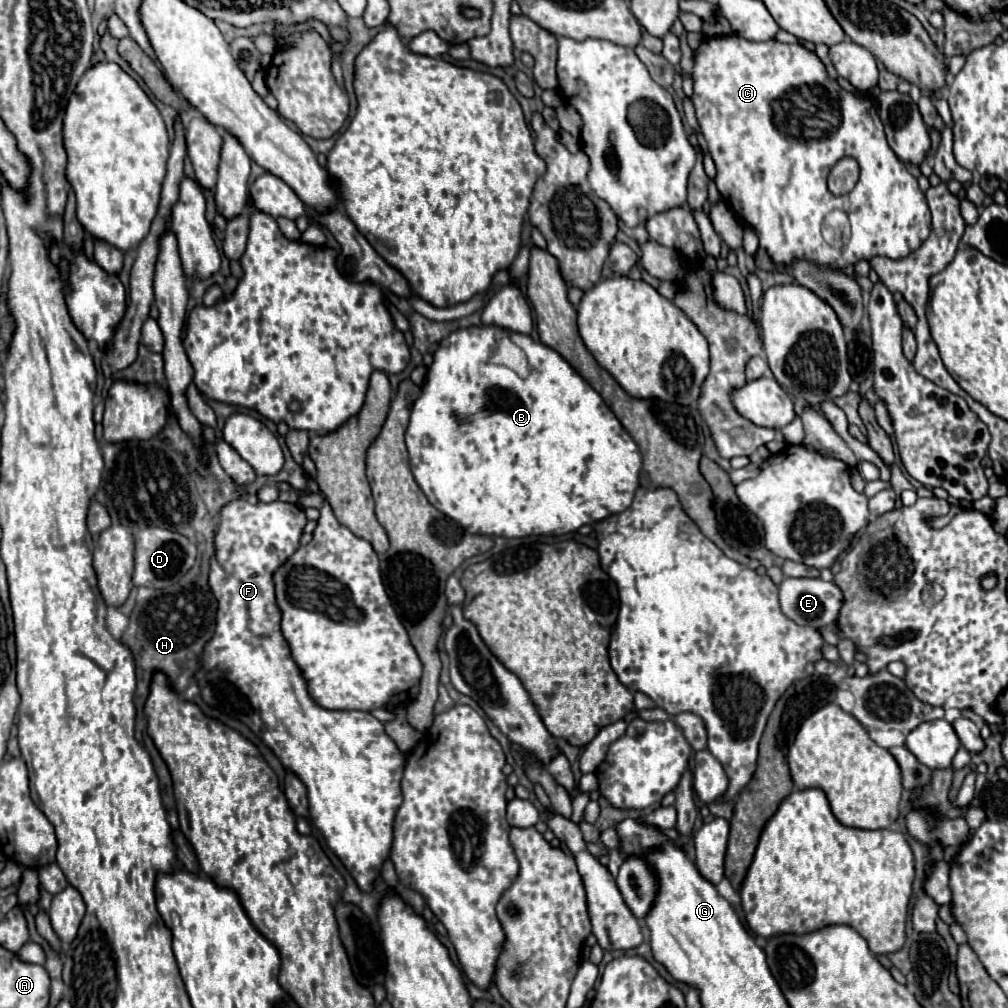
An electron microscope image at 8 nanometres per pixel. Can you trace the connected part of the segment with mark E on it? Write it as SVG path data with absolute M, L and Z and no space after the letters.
M785 578L779 586L779 604L795 624L817 630L835 622L843 596L833 582L821 578Z

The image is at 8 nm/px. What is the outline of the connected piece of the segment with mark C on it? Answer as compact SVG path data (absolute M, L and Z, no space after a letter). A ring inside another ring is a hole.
M729 34L729 36L721 36L721 38L707 38L695 50L693 80L695 80L693 104L695 104L699 128L701 128L703 136L705 136L705 140L707 140L709 154L713 156L713 162L715 162L715 168L717 168L717 176L715 176L717 190L719 190L721 198L735 210L735 214L747 226L751 226L757 232L759 246L767 252L767 256L771 258L773 264L791 268L795 260L807 260L807 262L813 262L817 266L831 266L831 270L843 270L847 266L857 264L859 260L871 260L875 256L885 256L885 258L891 258L891 260L907 258L911 252L915 252L925 242L925 238L929 236L929 230L931 230L931 214L929 214L925 196L919 190L917 180L905 168L905 164L899 162L899 158L893 154L893 150L889 150L889 144L887 144L885 132L883 132L883 122L879 118L875 102L867 94L859 96L857 92L841 88L837 84L837 80L831 80L827 70L825 70L825 66L823 66L823 62L819 60L819 56L815 52L803 48L801 44L781 44L777 40L747 42L745 38L741 38L737 34ZM841 158L855 158L859 162L859 182L855 184L855 188L847 196L845 194L843 196L833 196L827 190L827 174ZM835 208L843 210L849 216L849 222L851 222L851 238L849 238L849 242L843 248L827 246L823 242L823 236L821 236L821 222L823 222L825 214L829 210L835 210Z

